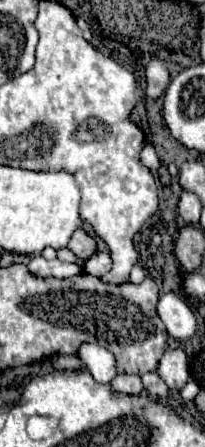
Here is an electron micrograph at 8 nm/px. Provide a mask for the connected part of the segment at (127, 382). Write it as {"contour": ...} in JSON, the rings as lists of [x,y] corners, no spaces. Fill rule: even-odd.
{"contour":[[[126,374],[126,376],[116,376],[112,382],[110,382],[112,390],[114,392],[120,392],[120,394],[142,394],[144,392],[144,386],[140,382],[138,376],[134,374]]]}

